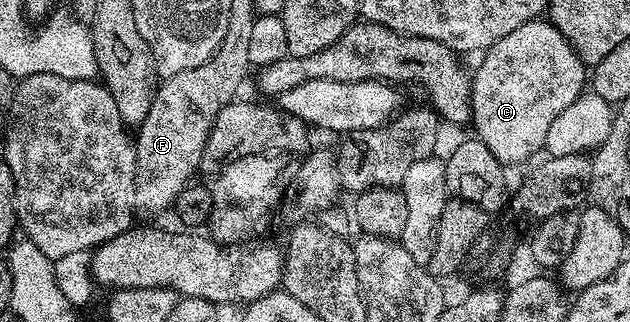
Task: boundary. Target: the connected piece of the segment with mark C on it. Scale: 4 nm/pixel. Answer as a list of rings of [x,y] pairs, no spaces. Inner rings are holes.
[[[537,20],[522,24],[522,28],[514,28],[510,36],[502,36],[494,45],[483,51],[480,67],[472,80],[472,117],[470,126],[473,126],[475,137],[479,138],[499,162],[505,167],[512,168],[527,158],[545,149],[544,141],[550,129],[550,124],[561,116],[564,109],[572,104],[580,94],[586,90],[586,67],[574,48],[554,28],[551,21]]]

